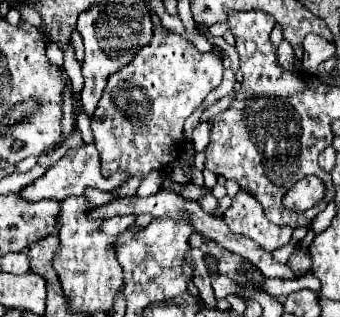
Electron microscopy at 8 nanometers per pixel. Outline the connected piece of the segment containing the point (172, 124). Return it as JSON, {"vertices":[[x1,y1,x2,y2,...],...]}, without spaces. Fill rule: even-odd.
{"vertices":[[155,26,151,42,139,50,133,62,111,74,91,118,103,174,123,170,127,178,143,178,153,170,163,170,173,164,183,152,185,120,201,106,203,98,221,84,221,74,223,64,213,52,203,54,183,36]]}

